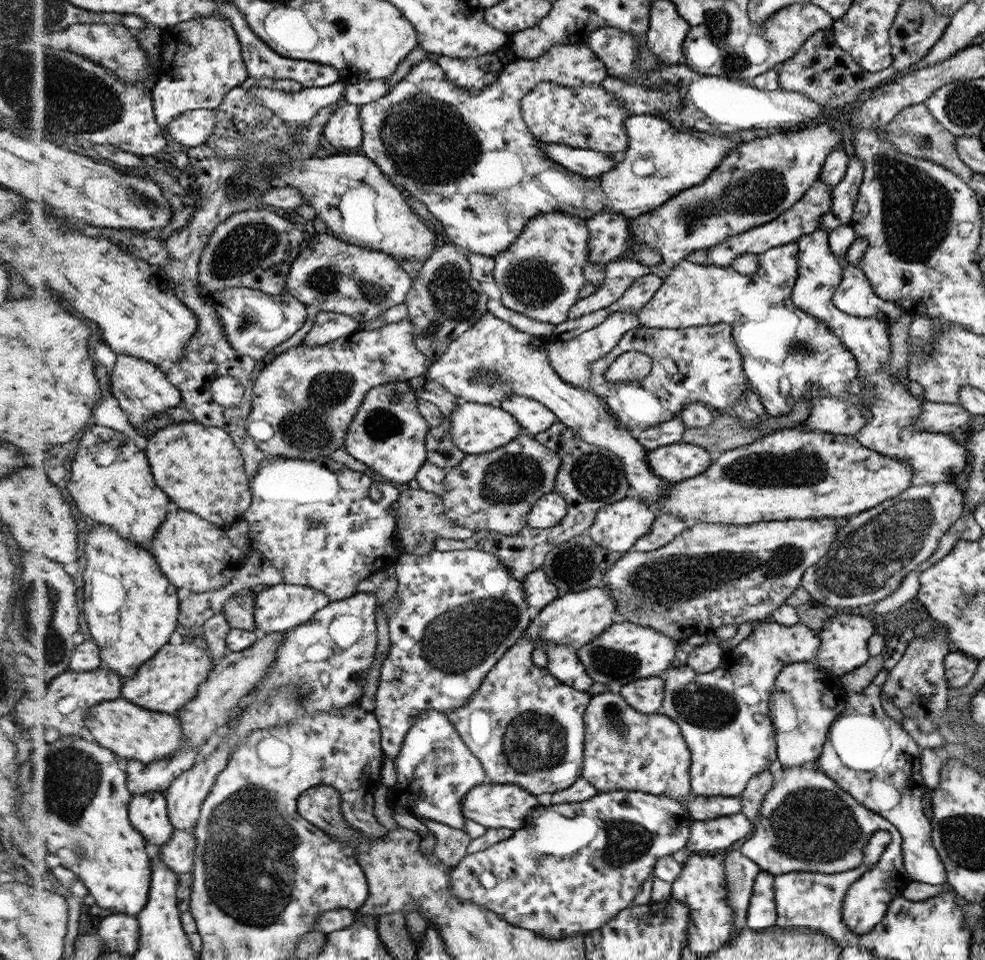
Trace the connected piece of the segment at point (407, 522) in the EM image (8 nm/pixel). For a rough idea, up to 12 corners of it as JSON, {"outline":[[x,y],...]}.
{"outline":[[400,487],[389,506],[406,554],[475,532],[443,513],[443,497]]}

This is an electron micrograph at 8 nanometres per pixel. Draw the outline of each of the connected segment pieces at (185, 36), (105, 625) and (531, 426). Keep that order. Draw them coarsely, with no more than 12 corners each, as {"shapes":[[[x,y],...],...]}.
{"shapes":[[[228,17],[166,27],[153,97],[165,128],[251,76]],[[88,532],[83,606],[104,664],[130,679],[181,624],[152,551]],[[520,394],[497,406],[530,435],[557,421],[549,407]]]}

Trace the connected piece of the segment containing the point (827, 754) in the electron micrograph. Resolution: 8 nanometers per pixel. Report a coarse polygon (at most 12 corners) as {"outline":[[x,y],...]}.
{"outline":[[848,694],[812,767],[901,834],[912,881],[946,884],[914,738]]}

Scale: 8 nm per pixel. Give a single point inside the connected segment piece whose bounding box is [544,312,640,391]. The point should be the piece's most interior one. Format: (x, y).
(572, 359)

